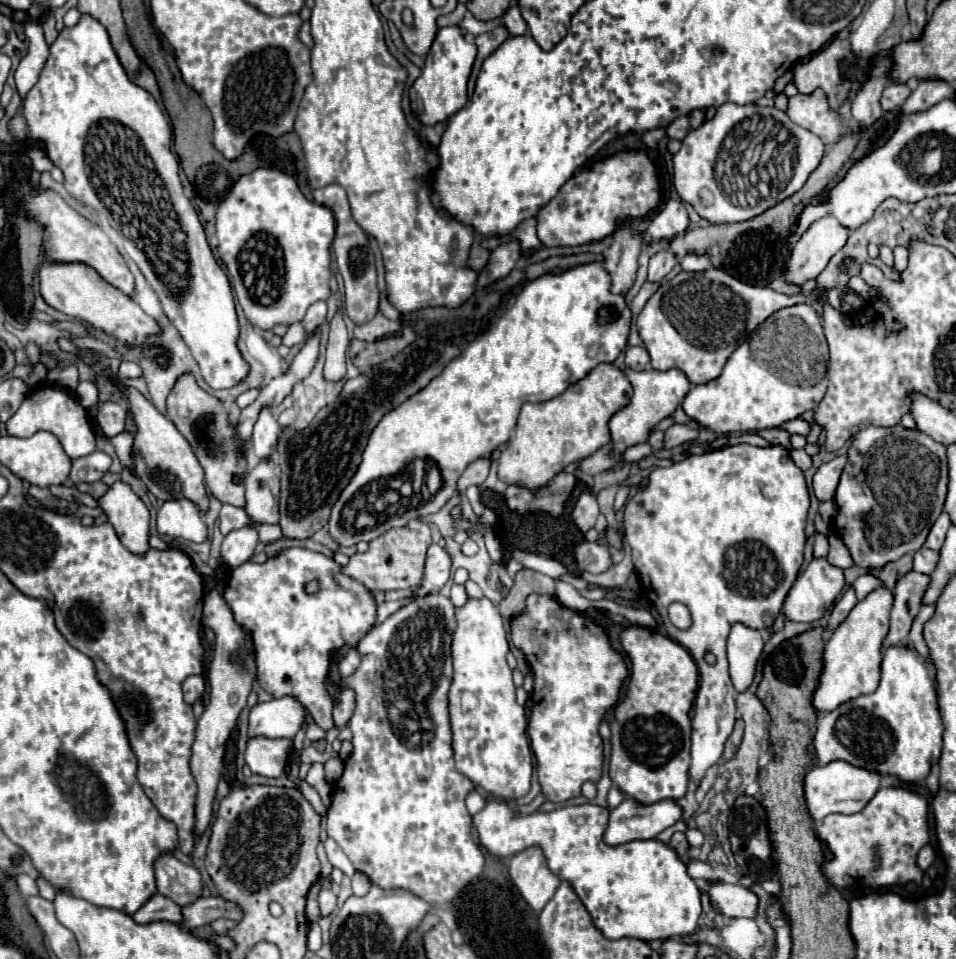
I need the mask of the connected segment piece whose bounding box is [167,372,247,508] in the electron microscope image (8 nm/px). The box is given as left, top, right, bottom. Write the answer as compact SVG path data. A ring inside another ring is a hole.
M185 372L177 378L169 398L167 398L167 416L177 426L177 430L191 444L201 468L205 470L205 484L213 496L221 502L243 508L245 506L245 486L243 482L233 482L235 476L245 478L247 458L241 454L241 438L237 428L229 422L229 410L213 394L199 388L191 372Z

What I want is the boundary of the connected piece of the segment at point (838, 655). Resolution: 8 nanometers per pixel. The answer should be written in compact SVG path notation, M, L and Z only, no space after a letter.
M879 586L863 600L859 600L849 616L837 626L837 630L825 644L825 674L821 674L821 686L813 694L813 706L817 706L819 712L835 710L839 704L851 698L877 690L881 678L883 640L889 634L891 606L893 590L887 586Z

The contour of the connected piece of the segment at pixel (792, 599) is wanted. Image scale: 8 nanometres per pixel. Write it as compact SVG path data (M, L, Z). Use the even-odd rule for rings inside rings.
M813 558L809 566L797 576L793 588L789 590L785 602L783 602L783 614L787 622L815 622L819 620L827 610L831 610L837 594L843 590L843 570L837 566L831 566L827 558Z

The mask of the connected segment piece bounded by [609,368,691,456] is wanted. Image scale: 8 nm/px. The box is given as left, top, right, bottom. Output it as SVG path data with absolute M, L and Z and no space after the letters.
M625 368L624 371L633 386L633 396L627 406L617 410L611 420L609 420L609 434L613 442L613 456L621 456L627 448L635 444L643 444L649 438L649 432L653 426L657 426L663 418L671 416L675 408L681 404L685 394L691 388L691 382L681 374L681 370L667 370L667 372L637 372L631 368Z

